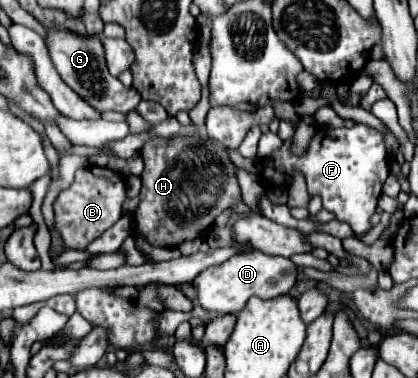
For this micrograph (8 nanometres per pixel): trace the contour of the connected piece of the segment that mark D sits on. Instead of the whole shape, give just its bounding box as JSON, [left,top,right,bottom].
[192,250,298,314]

